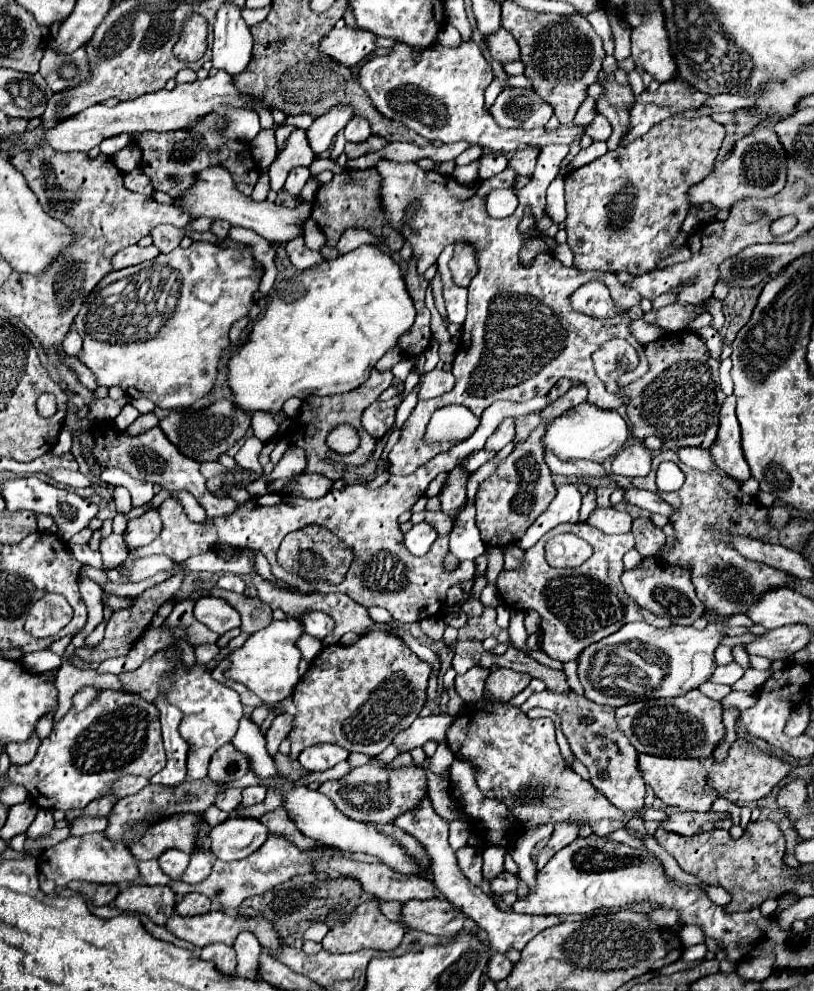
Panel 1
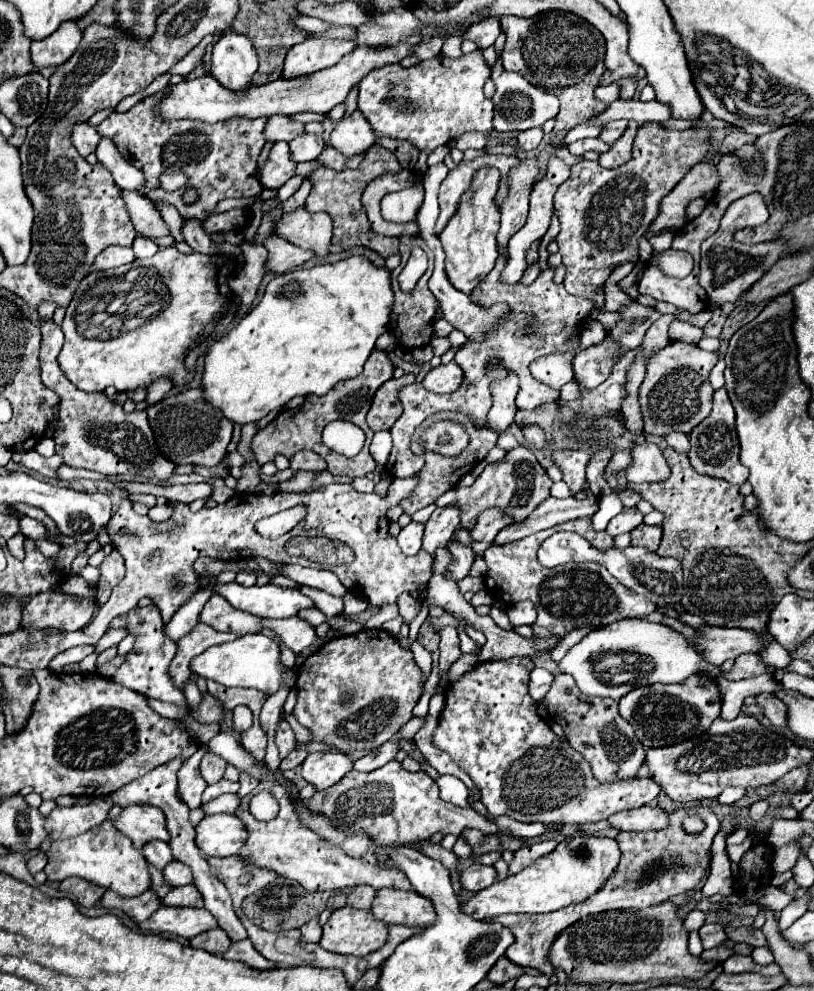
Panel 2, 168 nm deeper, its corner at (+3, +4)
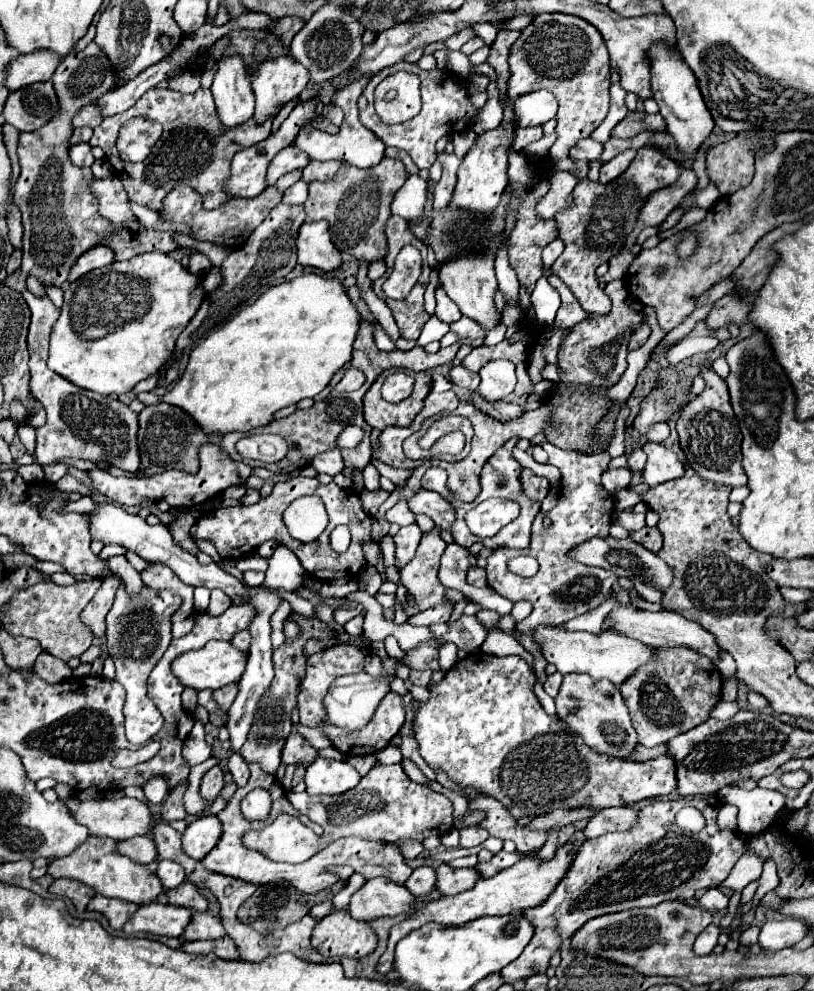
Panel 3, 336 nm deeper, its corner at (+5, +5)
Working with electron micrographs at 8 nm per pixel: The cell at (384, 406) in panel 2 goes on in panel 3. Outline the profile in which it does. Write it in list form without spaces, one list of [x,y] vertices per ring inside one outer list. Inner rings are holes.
[[[400,368],[384,370],[364,396],[364,418],[372,428],[384,430],[388,426],[408,426],[414,420],[414,416],[422,410],[422,402],[430,392],[430,382],[432,382],[430,374],[410,372],[410,376],[414,378],[414,392],[398,404],[390,404],[382,400],[380,388],[384,384],[384,378],[388,378],[394,372],[400,372]]]

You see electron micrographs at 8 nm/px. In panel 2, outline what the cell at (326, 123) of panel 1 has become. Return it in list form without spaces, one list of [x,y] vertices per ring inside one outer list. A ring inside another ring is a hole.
[[[300,135],[294,141],[290,141],[290,157],[294,163],[304,163],[304,161],[314,161],[324,149],[324,139],[320,135]]]

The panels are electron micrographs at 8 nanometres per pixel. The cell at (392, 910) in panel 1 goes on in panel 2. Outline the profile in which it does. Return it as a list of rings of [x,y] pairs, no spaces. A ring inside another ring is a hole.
[[[358,885],[358,887],[354,887],[354,889],[348,893],[346,905],[356,907],[356,909],[368,909],[368,905],[372,903],[374,893],[376,893],[376,891],[374,891],[372,887],[368,887],[368,885]]]

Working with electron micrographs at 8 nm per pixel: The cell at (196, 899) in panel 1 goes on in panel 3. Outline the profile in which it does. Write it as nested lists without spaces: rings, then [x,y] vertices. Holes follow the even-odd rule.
[[[190,880],[180,884],[178,888],[166,890],[166,898],[168,898],[168,904],[184,906],[184,908],[190,908],[190,910],[196,910],[196,912],[204,912],[208,908],[206,898],[198,892],[198,888]]]

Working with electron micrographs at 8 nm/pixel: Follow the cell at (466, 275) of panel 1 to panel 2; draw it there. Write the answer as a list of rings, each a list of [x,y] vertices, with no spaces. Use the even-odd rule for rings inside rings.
[[[492,167],[478,169],[474,173],[470,189],[462,195],[458,203],[456,215],[448,221],[444,231],[438,235],[444,251],[446,251],[446,275],[450,283],[470,295],[478,283],[492,271],[498,259],[498,249],[496,249],[496,235],[500,229],[500,209],[494,201],[500,185],[500,171]]]

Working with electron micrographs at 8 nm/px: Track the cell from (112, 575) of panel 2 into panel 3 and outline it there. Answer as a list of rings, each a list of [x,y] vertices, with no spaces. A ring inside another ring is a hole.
[[[118,574],[102,578],[100,590],[94,594],[94,598],[88,602],[88,606],[82,610],[82,622],[92,630],[94,636],[104,636],[104,632],[106,632],[106,614],[112,608],[120,582],[122,582],[122,578]]]

